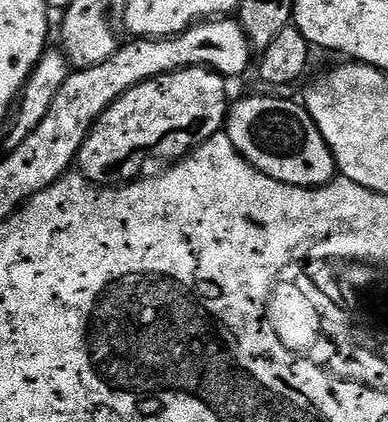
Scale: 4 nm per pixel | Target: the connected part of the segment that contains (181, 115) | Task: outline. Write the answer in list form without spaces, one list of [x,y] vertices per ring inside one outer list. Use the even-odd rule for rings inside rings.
[[[184,67],[181,71],[160,75],[158,79],[148,79],[146,83],[140,83],[138,87],[123,93],[98,117],[77,151],[75,163],[80,174],[102,187],[120,187],[134,182],[144,172],[141,170],[148,159],[184,159],[190,151],[194,151],[201,143],[206,143],[224,128],[231,106],[225,83],[226,76],[218,71],[210,71],[207,67]]]

